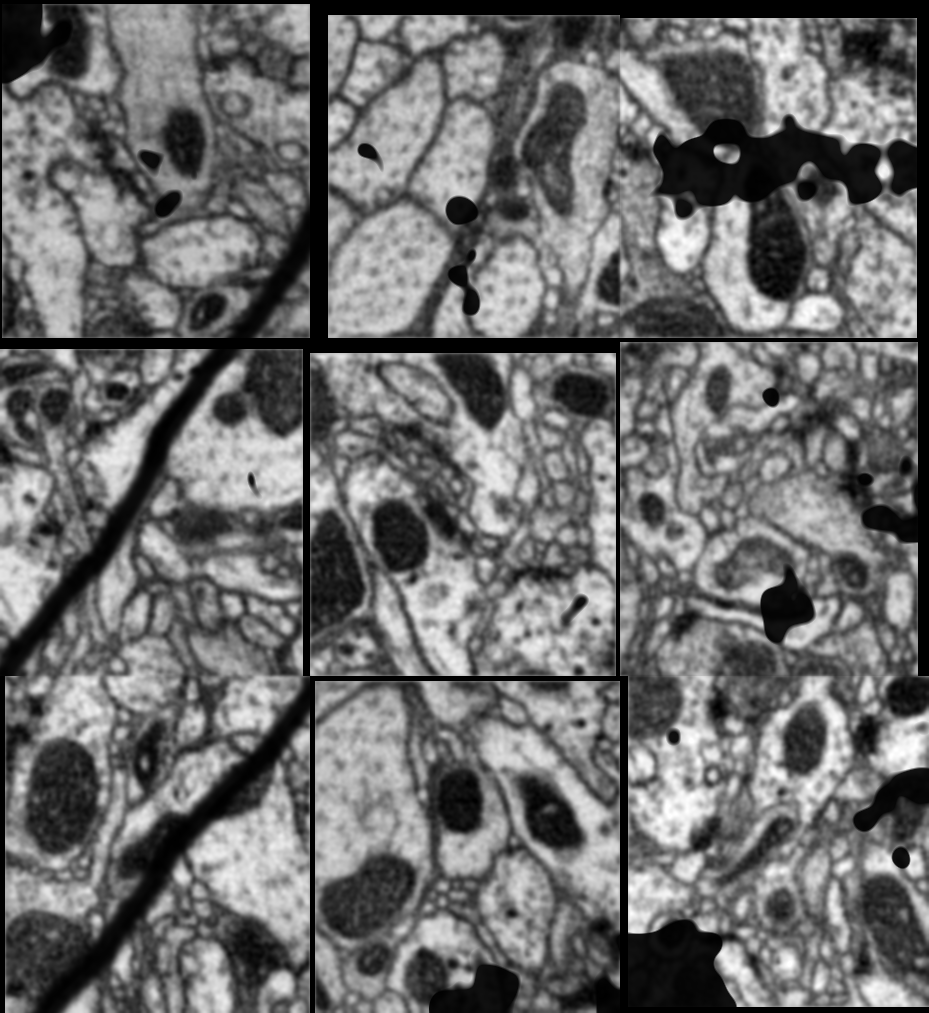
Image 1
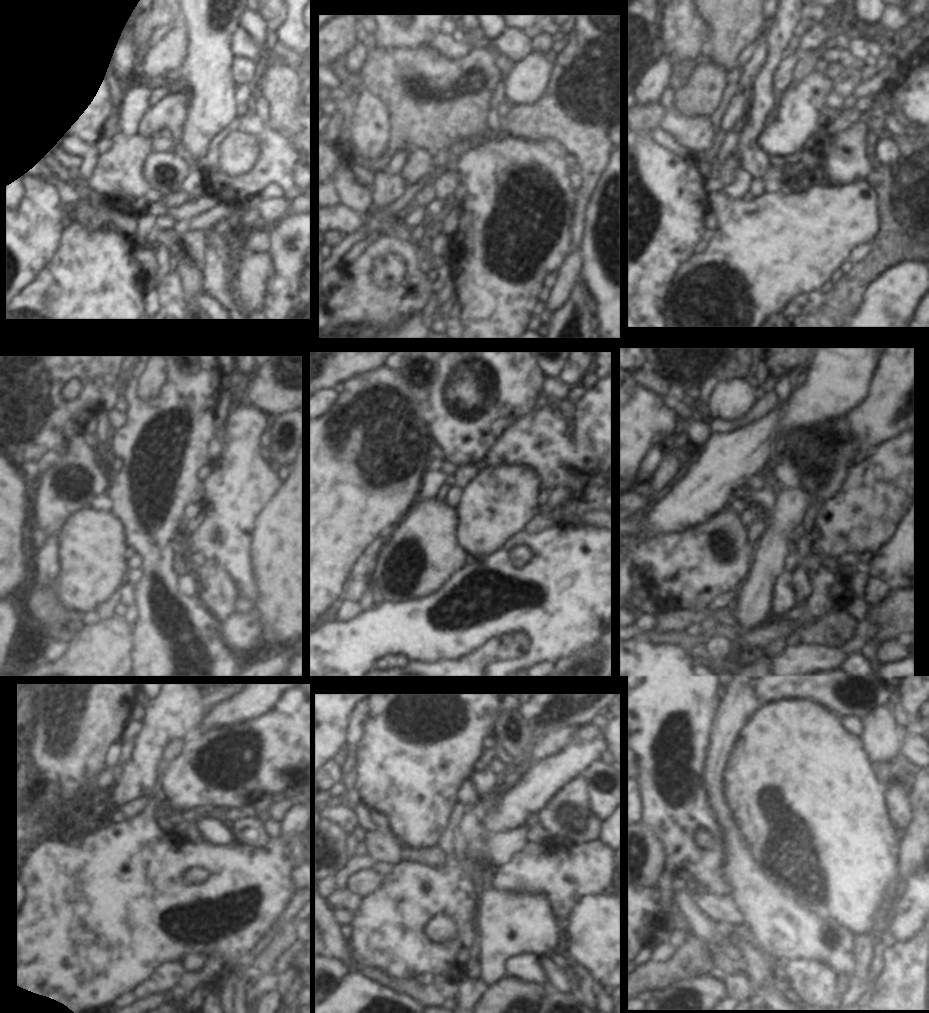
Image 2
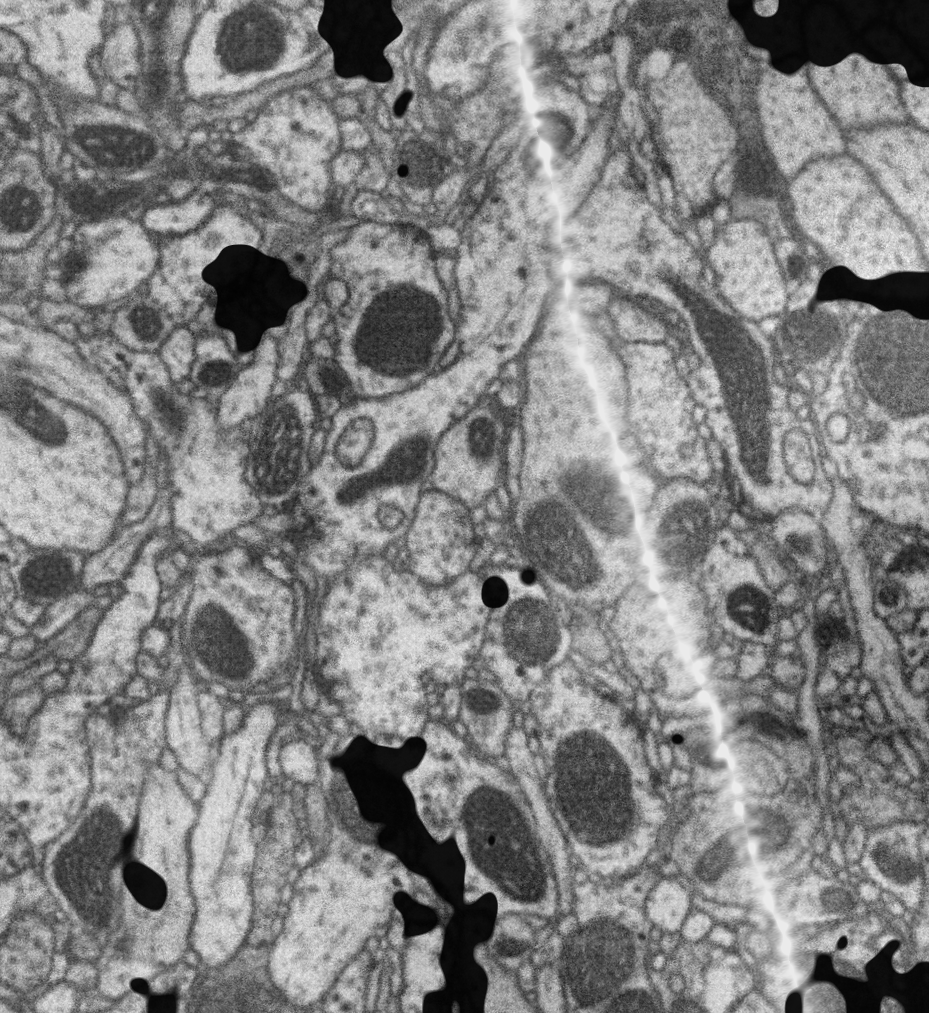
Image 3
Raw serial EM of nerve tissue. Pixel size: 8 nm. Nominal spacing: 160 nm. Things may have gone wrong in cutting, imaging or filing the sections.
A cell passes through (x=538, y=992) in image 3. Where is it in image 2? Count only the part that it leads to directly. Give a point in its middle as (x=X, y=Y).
(x=652, y=82)

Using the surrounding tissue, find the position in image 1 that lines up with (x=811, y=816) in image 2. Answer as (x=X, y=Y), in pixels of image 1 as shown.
(x=276, y=431)

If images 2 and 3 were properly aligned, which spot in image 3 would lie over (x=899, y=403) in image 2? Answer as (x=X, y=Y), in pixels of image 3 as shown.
(x=154, y=857)

